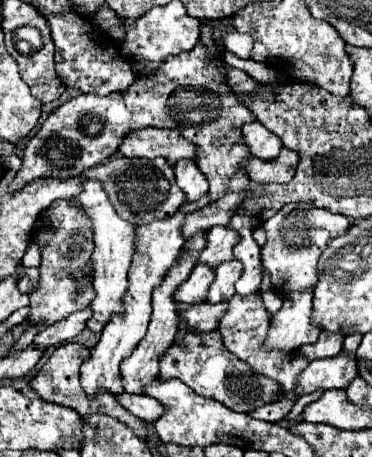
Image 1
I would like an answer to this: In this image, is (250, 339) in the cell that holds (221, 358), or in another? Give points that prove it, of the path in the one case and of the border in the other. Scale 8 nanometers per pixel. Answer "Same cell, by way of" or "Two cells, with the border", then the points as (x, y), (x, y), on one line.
Two cells, with the border (218, 330), (222, 334), (226, 349), (230, 353), (245, 361), (256, 373), (274, 378), (282, 384)

